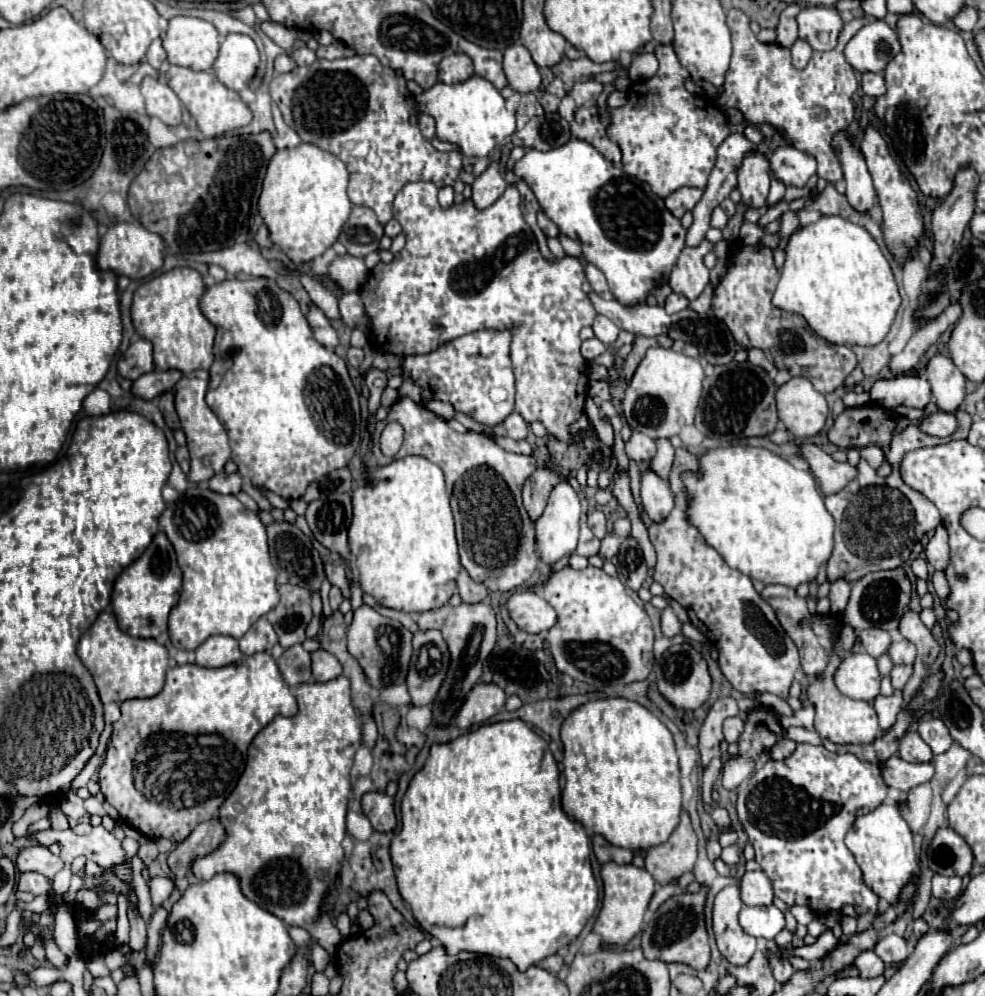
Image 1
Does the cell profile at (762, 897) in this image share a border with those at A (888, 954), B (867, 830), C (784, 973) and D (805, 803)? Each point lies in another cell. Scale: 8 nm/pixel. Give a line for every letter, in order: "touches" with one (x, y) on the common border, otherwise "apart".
A: apart
B: apart
C: apart
D: touches (770, 879)

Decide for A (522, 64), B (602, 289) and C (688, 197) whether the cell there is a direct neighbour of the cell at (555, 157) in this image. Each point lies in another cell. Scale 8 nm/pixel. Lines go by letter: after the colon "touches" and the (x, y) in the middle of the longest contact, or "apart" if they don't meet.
A: apart
B: touches (604, 275)
C: touches (669, 211)

